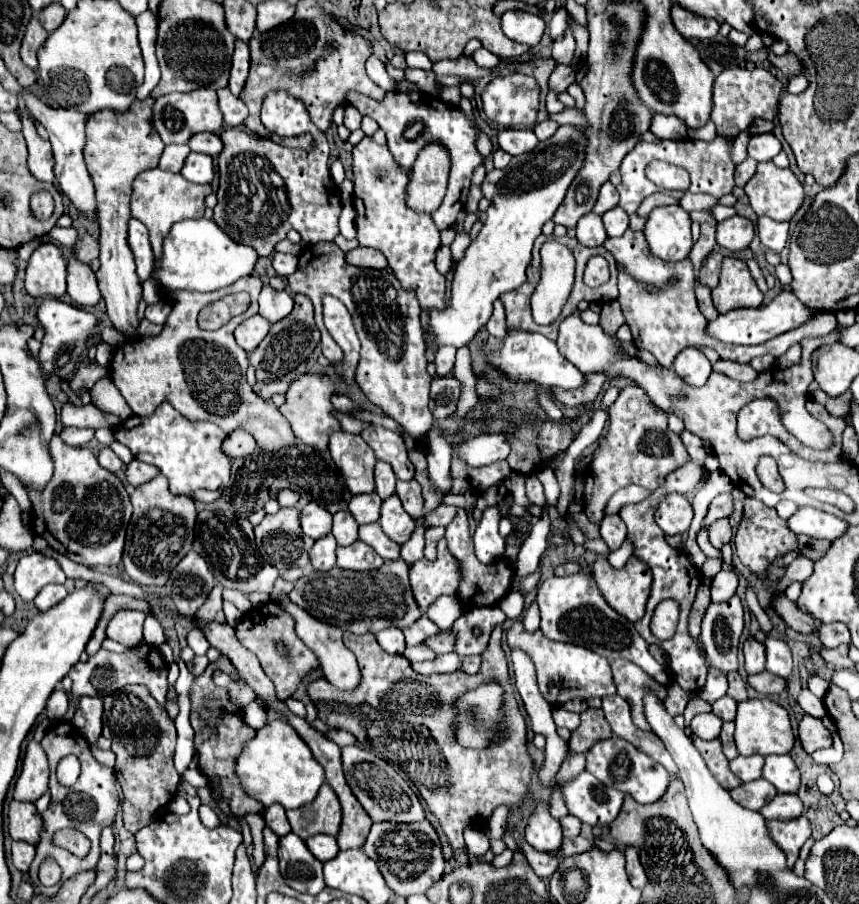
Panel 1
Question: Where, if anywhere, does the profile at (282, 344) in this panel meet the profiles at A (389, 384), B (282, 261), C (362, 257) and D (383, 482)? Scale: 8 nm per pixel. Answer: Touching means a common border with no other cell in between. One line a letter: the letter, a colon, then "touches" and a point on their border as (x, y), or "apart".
A: touches (312, 306)
B: apart
C: apart
D: apart

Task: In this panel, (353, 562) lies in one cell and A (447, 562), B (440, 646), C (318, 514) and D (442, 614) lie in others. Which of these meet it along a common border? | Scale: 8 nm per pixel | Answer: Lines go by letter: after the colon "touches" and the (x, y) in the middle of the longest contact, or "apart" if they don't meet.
A: apart
B: apart
C: apart
D: apart

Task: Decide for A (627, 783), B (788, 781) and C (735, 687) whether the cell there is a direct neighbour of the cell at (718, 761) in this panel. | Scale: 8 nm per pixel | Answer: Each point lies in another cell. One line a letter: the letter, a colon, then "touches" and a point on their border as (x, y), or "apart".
A: apart
B: apart
C: apart

